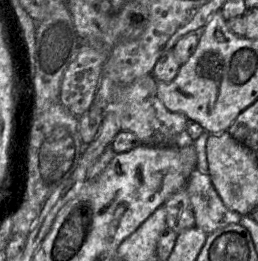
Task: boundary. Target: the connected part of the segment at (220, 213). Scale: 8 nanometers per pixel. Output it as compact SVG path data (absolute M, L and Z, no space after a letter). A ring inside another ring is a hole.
M194 170L187 180L186 191L194 212L195 226L205 234L240 223L242 216L223 204L209 175Z

